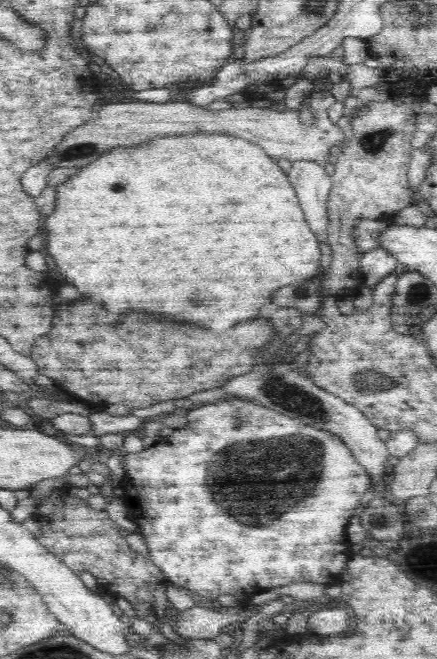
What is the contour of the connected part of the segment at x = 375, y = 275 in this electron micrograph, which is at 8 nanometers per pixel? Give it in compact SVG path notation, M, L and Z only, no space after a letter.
M381 247L365 252L359 262L359 274L363 278L363 285L374 290L374 286L386 276L390 276L398 264L394 254L384 251Z

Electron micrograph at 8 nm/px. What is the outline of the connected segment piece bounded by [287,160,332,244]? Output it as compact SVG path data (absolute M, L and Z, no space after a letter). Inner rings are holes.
M313 160L292 162L287 176L298 194L310 230L316 234L320 243L329 244L326 202L332 188L331 178L324 171L324 167Z

